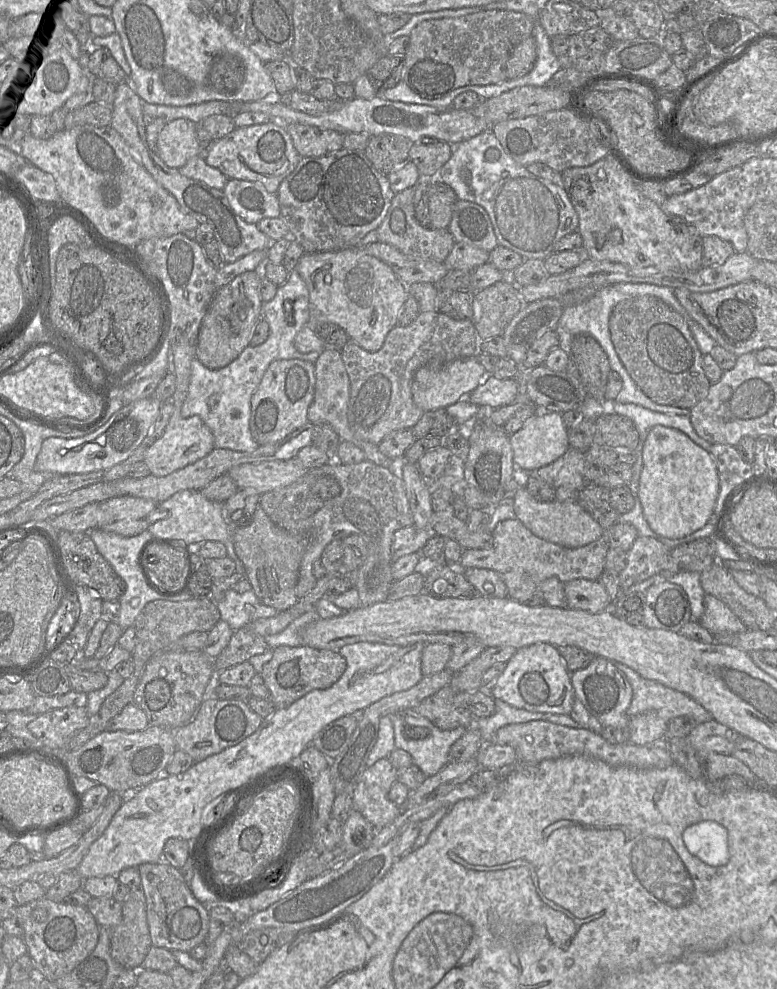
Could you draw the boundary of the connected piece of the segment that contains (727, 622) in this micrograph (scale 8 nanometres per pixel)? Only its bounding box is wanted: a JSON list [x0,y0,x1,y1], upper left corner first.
[699,594,747,636]

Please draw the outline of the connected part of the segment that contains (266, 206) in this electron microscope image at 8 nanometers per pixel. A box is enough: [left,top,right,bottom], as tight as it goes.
[223,179,280,223]

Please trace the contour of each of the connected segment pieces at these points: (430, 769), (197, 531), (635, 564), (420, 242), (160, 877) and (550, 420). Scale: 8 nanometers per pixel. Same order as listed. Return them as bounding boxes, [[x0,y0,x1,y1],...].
[[388,714,467,776],[148,490,232,546],[619,536,671,589],[376,187,455,262],[137,861,209,953],[509,412,570,473]]

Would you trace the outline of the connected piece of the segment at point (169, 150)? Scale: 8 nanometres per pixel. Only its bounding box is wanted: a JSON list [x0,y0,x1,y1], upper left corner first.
[156,119,205,168]

